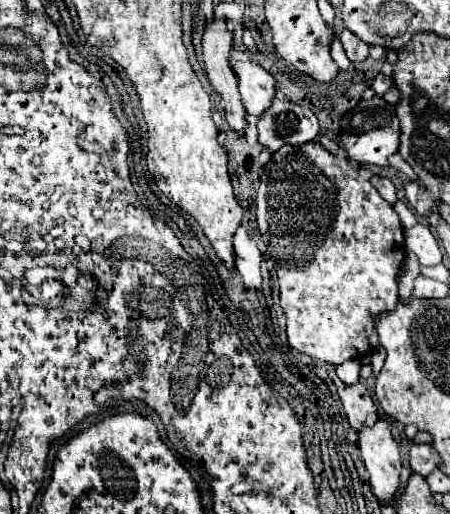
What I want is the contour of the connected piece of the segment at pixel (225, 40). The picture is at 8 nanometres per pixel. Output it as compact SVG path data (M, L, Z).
M213 18L211 22L205 24L203 30L203 62L205 62L205 72L213 88L221 94L223 104L225 104L225 114L227 122L233 130L243 132L245 130L245 108L239 96L239 80L235 80L235 72L231 72L231 50L233 50L233 34L227 28L227 20L223 18Z

